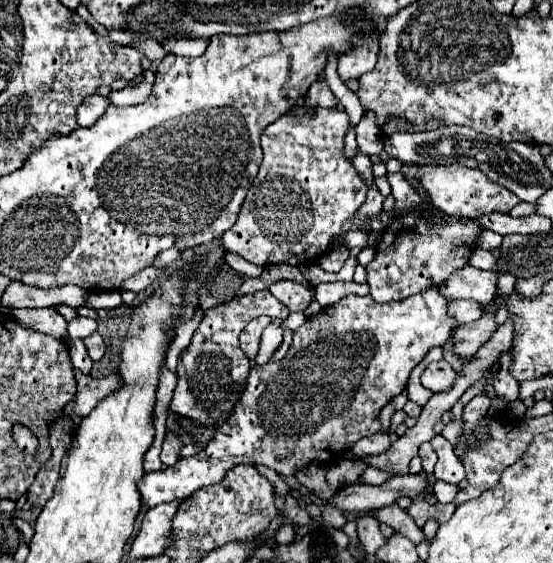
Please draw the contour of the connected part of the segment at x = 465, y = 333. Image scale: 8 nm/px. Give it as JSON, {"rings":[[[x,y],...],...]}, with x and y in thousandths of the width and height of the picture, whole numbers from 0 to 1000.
{"rings":[[[875,554],[875,561],[861,572],[828,579],[825,590],[817,593],[817,622],[828,636],[854,636],[864,618],[890,597],[890,590],[897,586],[897,572],[893,572],[893,558]]]}

